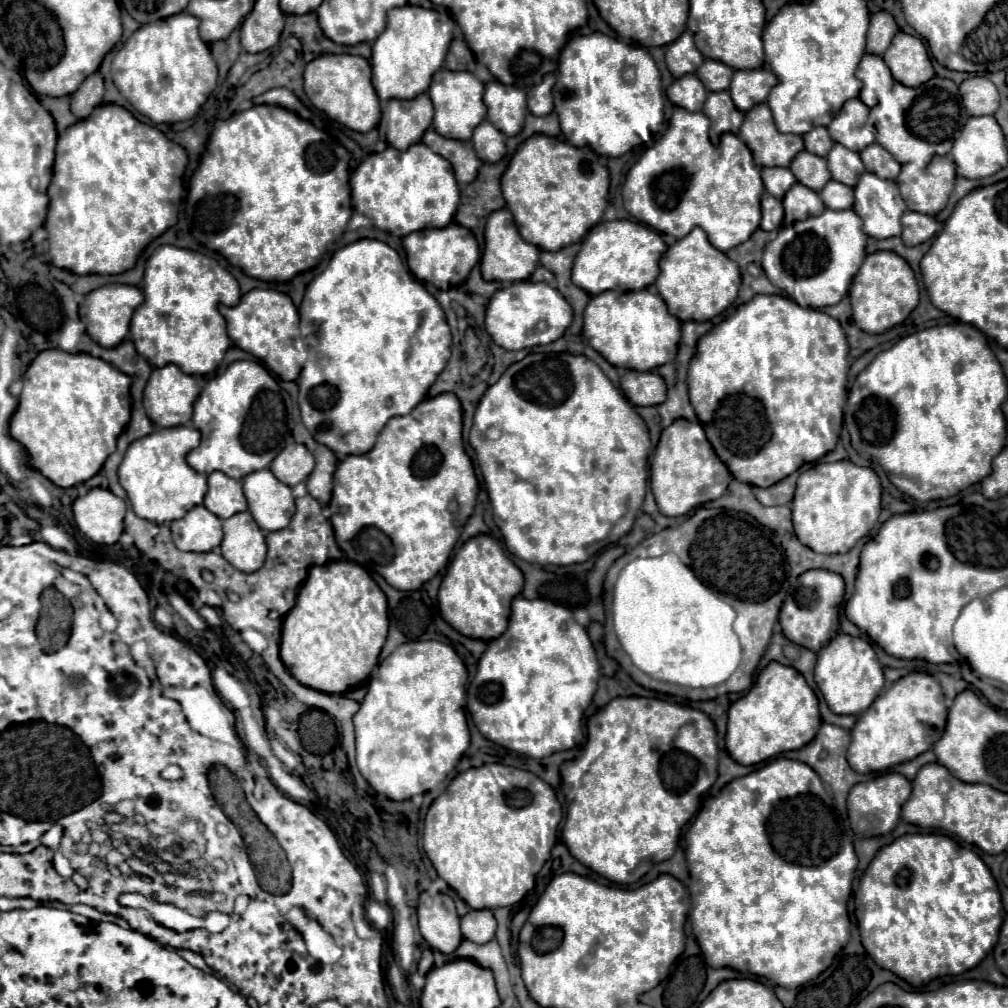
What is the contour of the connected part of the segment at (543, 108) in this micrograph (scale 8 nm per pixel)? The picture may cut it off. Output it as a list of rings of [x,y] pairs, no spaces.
[[[546,74],[542,84],[528,90],[528,108],[534,116],[546,116],[552,112],[552,86],[556,78],[554,74]]]

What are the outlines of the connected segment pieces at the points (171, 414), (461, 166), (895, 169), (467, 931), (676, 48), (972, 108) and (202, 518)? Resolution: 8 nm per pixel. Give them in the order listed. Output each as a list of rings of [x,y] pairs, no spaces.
[[[168,364],[164,368],[154,368],[150,374],[150,380],[144,388],[144,410],[148,418],[160,428],[168,426],[188,426],[192,420],[192,404],[198,398],[200,388],[194,380],[194,376],[184,374],[176,364]]]
[[[432,128],[424,132],[422,142],[430,150],[436,150],[436,154],[440,154],[442,158],[448,158],[448,162],[454,168],[454,176],[456,176],[456,180],[460,180],[460,184],[468,184],[476,178],[482,162],[480,162],[480,158],[476,158],[476,152],[472,150],[472,142],[444,138],[438,132],[434,132]]]
[[[872,144],[860,152],[860,158],[868,172],[876,174],[878,178],[896,180],[900,174],[900,164],[892,158],[888,150],[884,150],[880,144]]]
[[[470,910],[462,918],[462,934],[470,942],[490,942],[496,932],[496,918],[490,910]]]
[[[684,32],[676,42],[666,46],[666,66],[676,78],[696,72],[702,66],[702,62],[704,58],[694,46],[690,32]]]
[[[972,76],[960,84],[960,94],[964,108],[970,116],[994,114],[1000,106],[1000,96],[996,86],[982,76]]]
[[[194,506],[184,518],[174,520],[170,524],[170,530],[172,530],[174,544],[184,552],[210,552],[218,548],[222,542],[222,520],[214,516],[210,510],[206,510],[204,506]]]

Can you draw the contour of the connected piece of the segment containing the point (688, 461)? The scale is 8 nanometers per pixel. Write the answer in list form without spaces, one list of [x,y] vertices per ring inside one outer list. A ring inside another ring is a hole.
[[[680,418],[662,432],[650,464],[650,486],[664,516],[684,516],[708,500],[720,498],[730,480],[732,474],[712,450],[700,422]]]

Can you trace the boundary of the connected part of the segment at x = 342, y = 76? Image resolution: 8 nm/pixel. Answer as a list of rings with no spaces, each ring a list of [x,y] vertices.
[[[324,54],[304,70],[304,90],[310,102],[332,120],[356,132],[370,132],[380,122],[380,102],[372,86],[370,62],[352,54]]]

